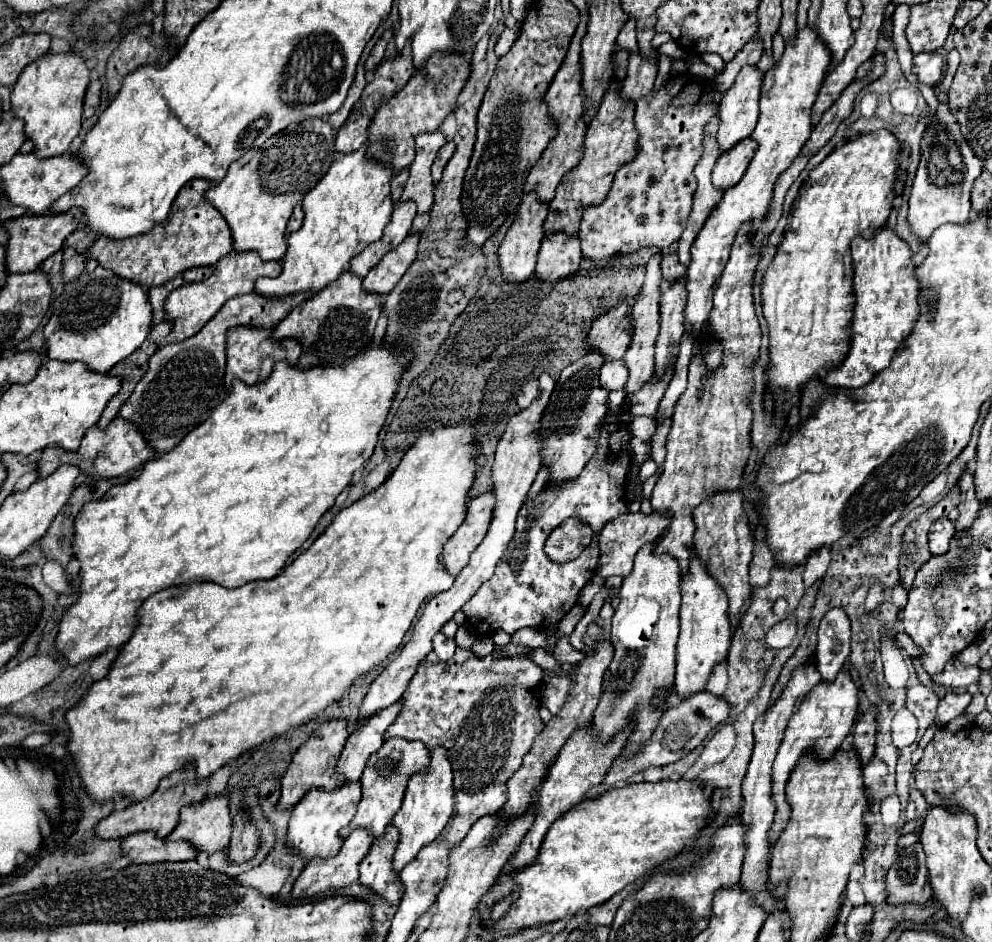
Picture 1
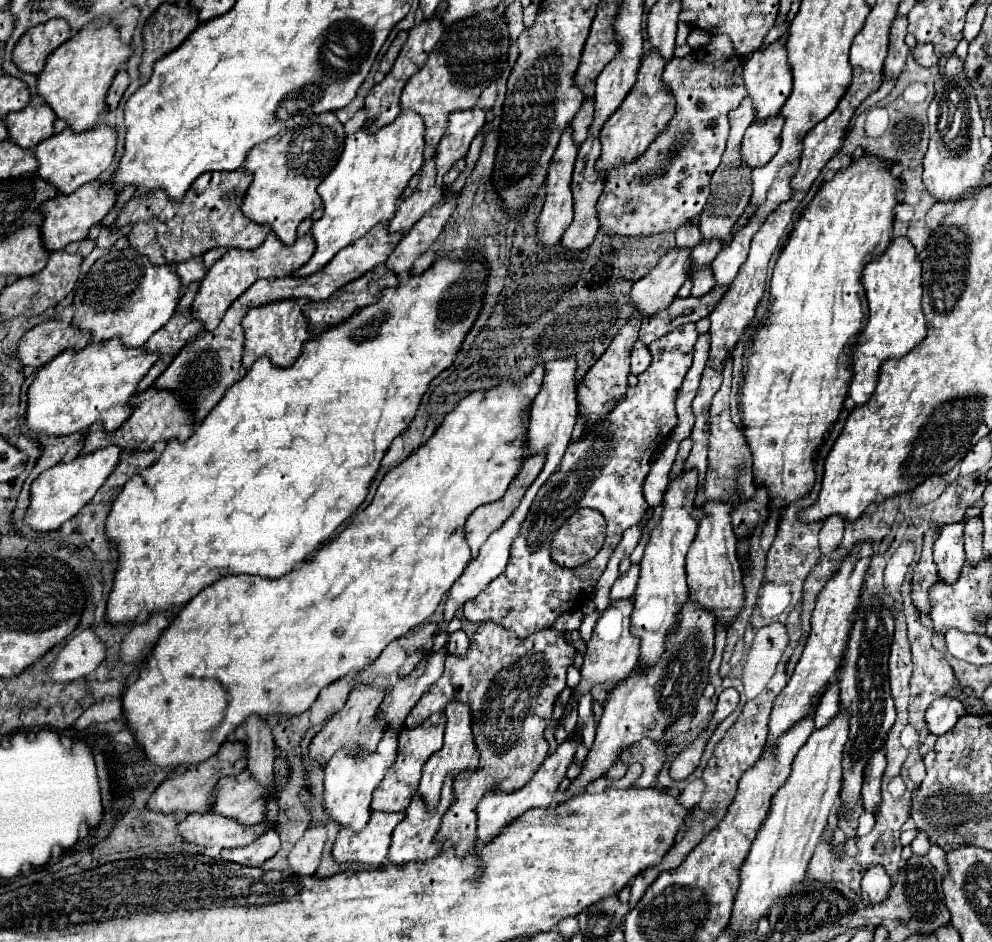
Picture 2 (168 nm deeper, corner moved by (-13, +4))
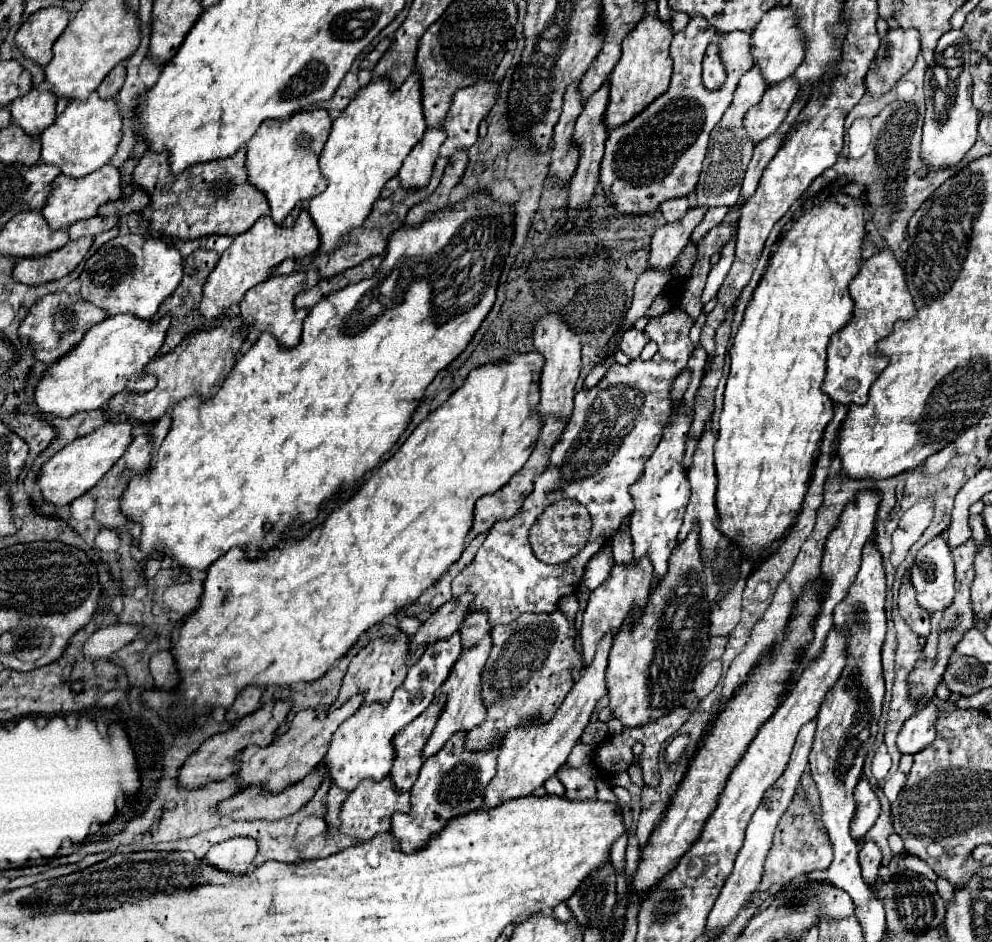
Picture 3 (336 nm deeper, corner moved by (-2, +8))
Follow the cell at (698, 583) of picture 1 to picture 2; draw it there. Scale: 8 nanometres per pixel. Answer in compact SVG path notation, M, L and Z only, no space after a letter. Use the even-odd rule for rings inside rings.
M707 500L703 504L703 518L697 536L687 552L687 584L697 604L711 608L727 626L735 620L743 604L743 572L737 558L737 538L731 526L731 502Z

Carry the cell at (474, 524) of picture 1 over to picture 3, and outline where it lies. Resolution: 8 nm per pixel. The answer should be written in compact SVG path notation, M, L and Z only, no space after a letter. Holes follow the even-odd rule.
M552 416L542 420L542 430L540 430L538 442L536 442L532 454L530 454L528 462L522 466L522 470L516 472L516 474L510 478L510 482L504 484L498 492L488 494L488 496L482 496L482 498L476 502L476 508L474 508L474 522L472 522L472 534L488 532L488 530L492 528L492 524L496 524L496 522L500 522L500 520L508 520L508 518L512 518L512 516L520 510L524 498L532 492L534 478L546 470L546 466L548 466L548 454L550 454L550 450L552 450L552 444L558 440L558 436L562 434L564 426L566 426L566 424L564 424L562 420L556 420L556 418L552 418Z

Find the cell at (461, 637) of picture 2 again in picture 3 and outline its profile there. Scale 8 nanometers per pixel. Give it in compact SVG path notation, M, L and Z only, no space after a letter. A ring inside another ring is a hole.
M454 632L450 640L436 642L426 652L410 666L408 676L400 688L396 688L392 700L388 702L386 708L374 704L374 706L364 706L360 708L354 716L350 716L332 736L330 748L324 756L324 768L332 782L344 790L344 792L354 792L360 782L364 780L382 780L388 776L394 760L394 750L392 750L392 738L416 716L420 716L428 704L434 698L434 692L442 686L442 682L448 678L454 662L458 660L462 652L462 642L460 634Z

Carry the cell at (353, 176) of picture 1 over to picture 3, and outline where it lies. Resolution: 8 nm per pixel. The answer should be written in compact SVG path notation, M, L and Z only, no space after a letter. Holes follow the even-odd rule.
M410 74L396 90L392 90L388 80L378 80L356 94L344 114L332 122L332 132L320 156L320 172L328 180L328 186L308 204L308 212L320 234L318 254L328 254L338 248L338 244L348 240L348 232L366 220L372 204L380 198L380 190L398 174L404 158L424 132L426 122L422 116L420 82L416 74Z

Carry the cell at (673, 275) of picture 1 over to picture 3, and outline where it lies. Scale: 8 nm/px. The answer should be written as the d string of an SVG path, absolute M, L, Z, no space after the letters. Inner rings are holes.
M676 198L676 200L668 200L660 206L662 210L662 216L666 218L666 222L674 222L674 220L680 220L686 216L688 212L688 198Z

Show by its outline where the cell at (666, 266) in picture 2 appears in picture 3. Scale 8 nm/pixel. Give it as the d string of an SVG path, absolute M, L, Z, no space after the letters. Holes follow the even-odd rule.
M694 208L694 210L688 210L688 214L682 220L658 228L652 236L648 268L670 272L678 256L686 248L692 230L700 224L704 214L706 214L706 208Z

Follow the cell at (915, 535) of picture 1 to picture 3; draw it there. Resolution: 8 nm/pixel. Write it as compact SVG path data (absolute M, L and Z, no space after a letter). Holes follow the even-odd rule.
M910 576L902 580L900 594L898 594L898 610L900 616L908 622L908 626L918 634L918 636L928 636L930 632L930 614L916 604L916 590L912 588Z

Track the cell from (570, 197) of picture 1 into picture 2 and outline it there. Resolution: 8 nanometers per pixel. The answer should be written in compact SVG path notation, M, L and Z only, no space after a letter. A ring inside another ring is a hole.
M649 50L641 58L641 68L639 68L637 82L633 84L633 88L629 90L623 104L605 122L605 126L601 130L603 152L601 152L601 158L599 158L599 164L597 164L597 172L609 172L611 168L615 168L615 164L635 160L635 156L643 154L647 144L651 144L651 140L671 120L671 116L675 112L675 98L669 92L667 84L663 84L663 68L665 68L665 64L667 64L667 60L655 50Z

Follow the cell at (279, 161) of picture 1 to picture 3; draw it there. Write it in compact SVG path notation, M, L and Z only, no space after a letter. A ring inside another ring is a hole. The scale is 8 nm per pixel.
M308 108L296 112L286 122L264 122L256 136L246 146L248 182L264 194L270 204L270 218L282 224L298 202L310 200L324 192L326 180L320 176L318 158L326 144L332 120L322 108Z

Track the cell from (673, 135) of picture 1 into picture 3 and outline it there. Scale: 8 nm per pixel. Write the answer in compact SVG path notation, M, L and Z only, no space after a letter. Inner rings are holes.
M700 16L692 18L686 30L674 36L670 46L670 58L674 62L670 88L634 120L610 130L600 168L600 184L616 212L630 216L650 214L658 210L664 200L682 198L694 192L710 142L710 132L730 106L738 80L754 66L750 56L750 34L724 34L718 46L728 70L728 80L718 90L708 90L702 82L702 58L714 38L716 28Z

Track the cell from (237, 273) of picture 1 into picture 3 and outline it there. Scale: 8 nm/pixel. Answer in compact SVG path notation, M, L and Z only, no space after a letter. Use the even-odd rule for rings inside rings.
M306 210L300 212L296 224L292 228L280 228L276 226L270 216L264 216L260 220L256 220L256 224L234 238L234 242L230 244L228 250L224 250L224 254L220 256L216 268L210 272L208 280L204 282L204 290L202 290L202 302L200 302L200 314L206 320L214 320L218 314L228 312L234 304L238 306L240 300L244 298L244 294L264 282L268 278L268 270L276 264L280 264L286 258L304 258L312 252L318 250L318 230L310 218L310 214Z

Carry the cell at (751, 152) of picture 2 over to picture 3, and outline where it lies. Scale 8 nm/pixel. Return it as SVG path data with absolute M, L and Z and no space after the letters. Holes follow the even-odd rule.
M792 76L766 90L760 104L752 106L744 118L744 130L750 142L758 144L780 128L790 106L794 104L796 92L798 92L798 84Z

